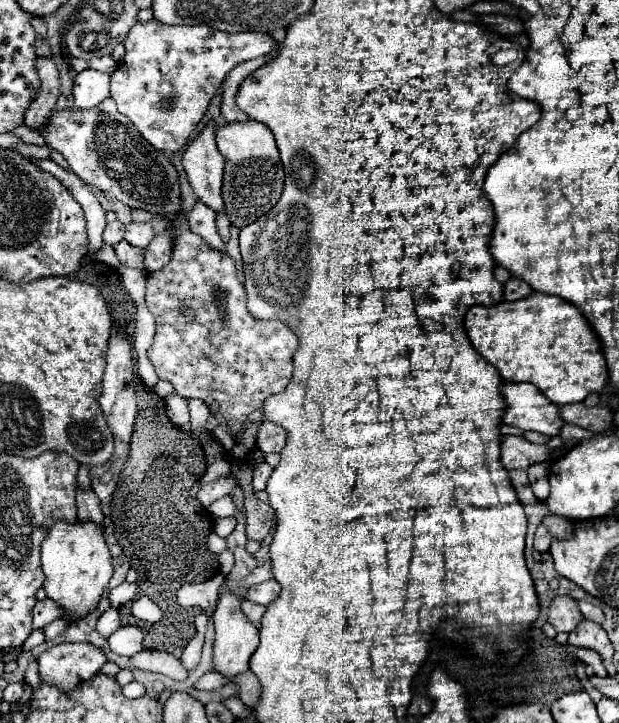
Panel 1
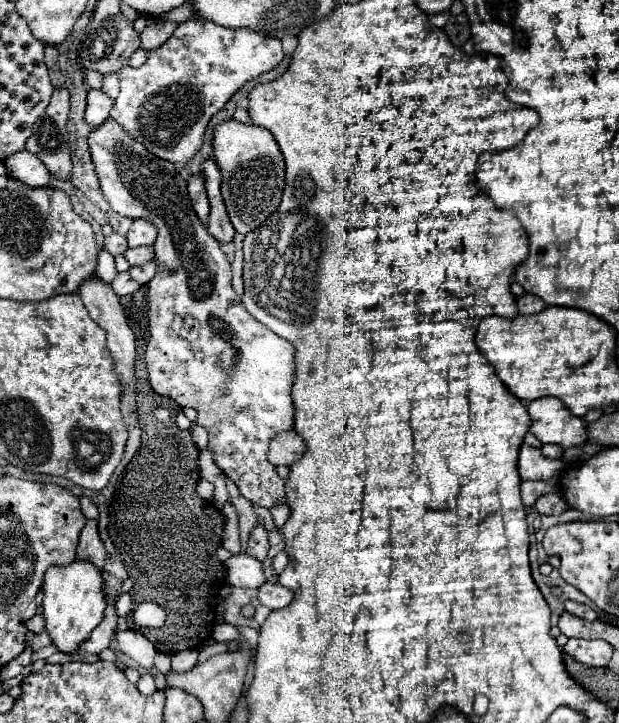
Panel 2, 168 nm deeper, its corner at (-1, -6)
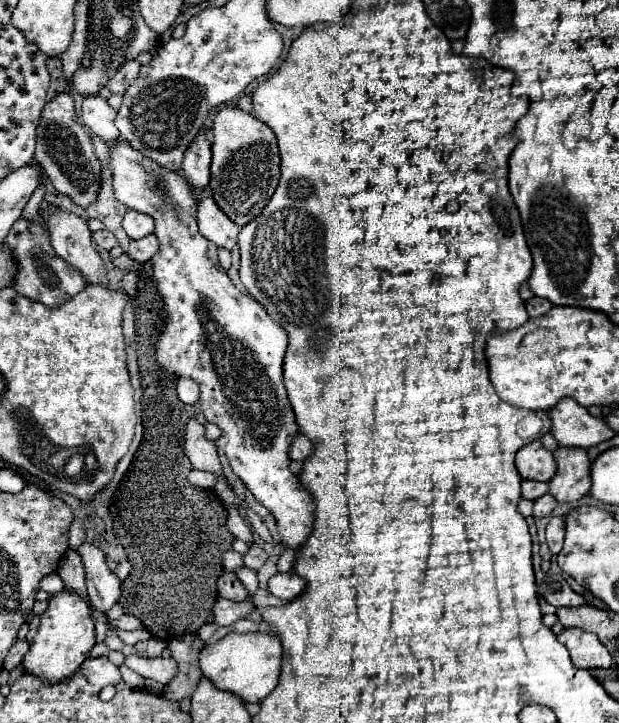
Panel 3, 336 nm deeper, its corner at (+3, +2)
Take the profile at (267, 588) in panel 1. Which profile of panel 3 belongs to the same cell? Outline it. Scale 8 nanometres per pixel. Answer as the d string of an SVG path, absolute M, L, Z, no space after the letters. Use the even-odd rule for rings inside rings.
M278 572L268 580L268 592L282 600L296 598L306 586L306 580L302 580L296 572Z

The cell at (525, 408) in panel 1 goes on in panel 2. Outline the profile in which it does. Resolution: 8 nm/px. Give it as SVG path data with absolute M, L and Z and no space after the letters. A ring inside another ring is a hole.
M540 398L528 406L532 426L530 432L542 444L558 444L562 448L582 446L588 442L588 424L576 418L558 398Z

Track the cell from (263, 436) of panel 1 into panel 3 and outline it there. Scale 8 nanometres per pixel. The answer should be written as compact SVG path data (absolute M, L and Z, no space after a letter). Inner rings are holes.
M298 434L296 438L294 438L294 442L290 444L290 460L304 460L304 458L308 458L310 456L310 452L312 452L312 444L310 444L310 440L304 436L304 434Z

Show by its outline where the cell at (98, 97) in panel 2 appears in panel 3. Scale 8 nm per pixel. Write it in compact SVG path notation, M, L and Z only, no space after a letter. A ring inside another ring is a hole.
M90 94L84 98L82 122L90 126L90 130L98 134L102 140L106 140L108 144L120 136L118 130L114 128L114 116L116 116L116 110L100 94Z

